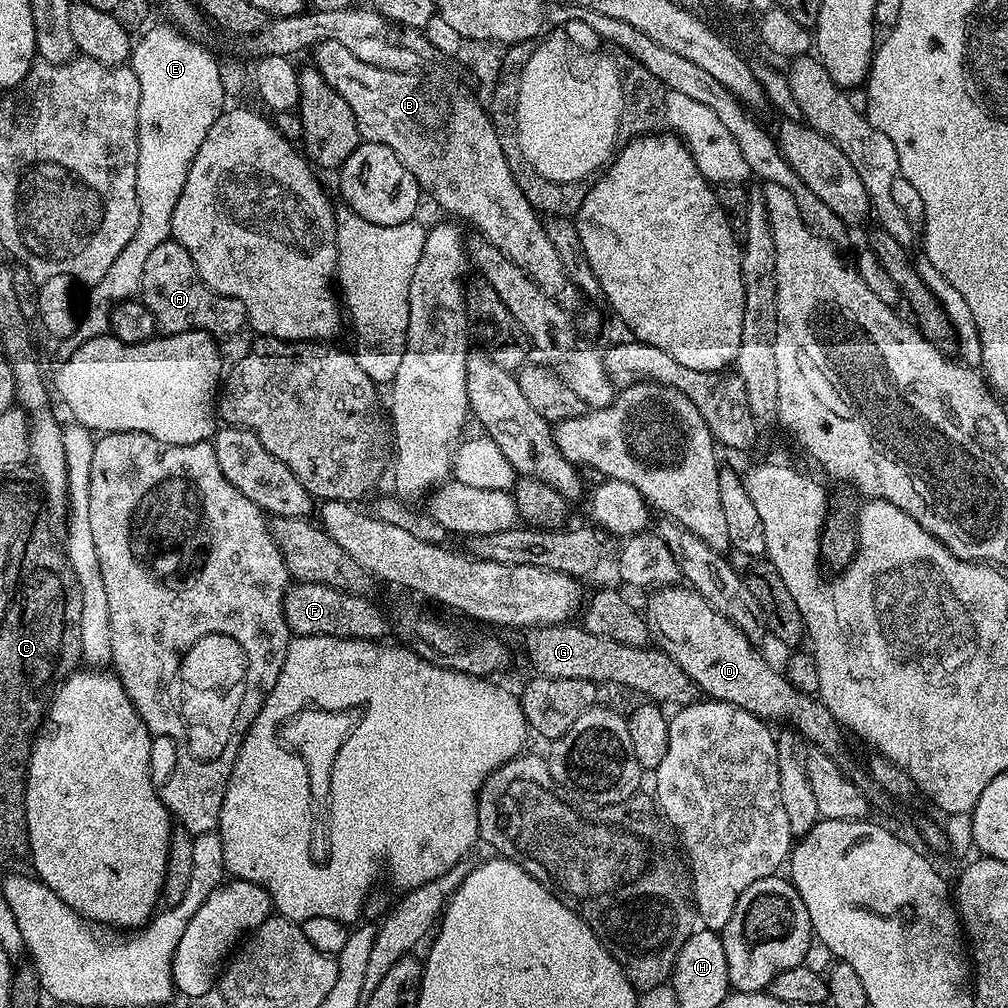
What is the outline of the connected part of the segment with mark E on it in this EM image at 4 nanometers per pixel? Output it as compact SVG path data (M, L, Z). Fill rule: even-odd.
M152 28L137 39L132 46L130 67L138 78L138 162L136 163L136 197L138 198L138 230L134 230L134 238L126 242L122 254L114 258L110 270L98 281L91 285L88 296L88 313L83 313L77 323L75 332L67 337L69 349L76 349L88 339L105 335L110 328L112 307L121 304L123 300L131 300L140 292L140 283L146 270L146 258L151 252L169 240L172 234L172 215L174 206L178 206L178 194L182 194L182 186L186 186L186 174L192 165L194 154L198 154L198 146L206 138L210 126L225 111L224 96L226 89L222 86L219 59L215 60L206 49L192 40L187 40L180 32L172 28Z

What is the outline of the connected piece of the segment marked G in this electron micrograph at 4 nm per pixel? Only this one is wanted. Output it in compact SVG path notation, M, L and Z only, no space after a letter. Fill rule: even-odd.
M569 622L566 624L546 624L527 629L523 633L524 652L528 655L530 663L536 667L535 671L541 676L550 678L574 678L575 680L591 680L597 686L603 684L625 684L628 688L633 688L636 692L648 692L647 699L652 702L663 702L672 704L671 706L683 706L685 704L695 704L701 699L702 693L698 685L689 678L682 670L678 662L672 660L667 651L660 652L653 646L635 648L626 646L617 640L602 638L598 634L590 634L579 623Z

